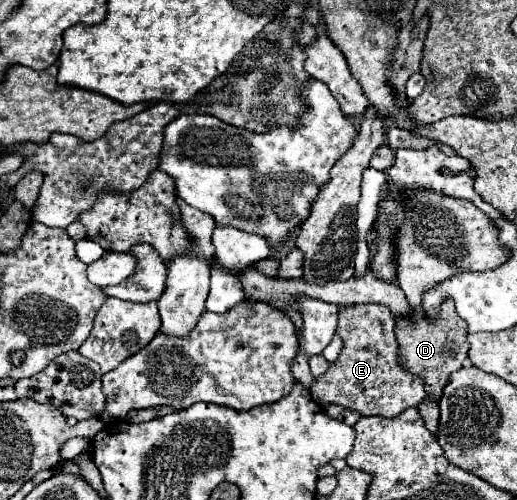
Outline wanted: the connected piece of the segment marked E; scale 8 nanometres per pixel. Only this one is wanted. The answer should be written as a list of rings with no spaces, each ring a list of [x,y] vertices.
[[[355,304],[355,306],[339,306],[339,322],[337,322],[337,334],[343,340],[343,348],[339,352],[339,358],[335,364],[329,366],[329,370],[319,376],[311,384],[311,396],[315,402],[319,402],[323,408],[329,404],[339,404],[351,410],[357,410],[361,416],[399,416],[403,410],[417,406],[421,400],[427,398],[425,384],[419,376],[407,372],[399,364],[399,344],[395,338],[395,314],[391,314],[389,306],[385,304]]]

